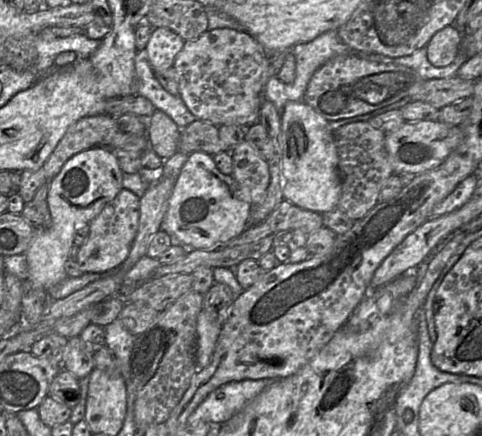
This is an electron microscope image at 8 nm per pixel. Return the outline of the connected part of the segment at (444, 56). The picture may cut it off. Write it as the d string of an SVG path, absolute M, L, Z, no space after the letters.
M452 24L433 35L427 43L427 58L435 67L446 67L454 62L463 34Z

